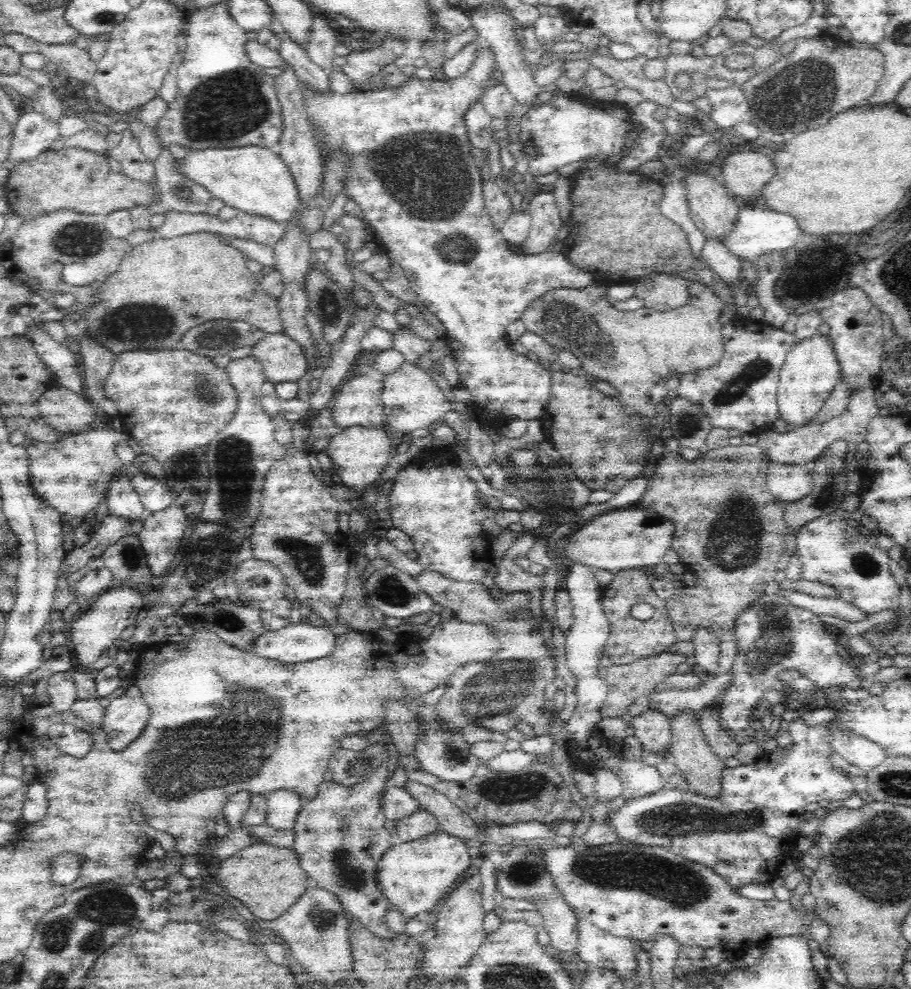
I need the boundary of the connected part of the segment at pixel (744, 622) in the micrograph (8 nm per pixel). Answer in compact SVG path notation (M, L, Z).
M765 593L752 604L752 608L740 614L734 636L740 647L731 668L734 681L718 701L721 725L730 733L748 728L750 709L760 703L764 692L775 686L778 673L785 668L798 670L820 689L855 685L853 662L846 657L840 638L820 621L816 613L798 608L777 594Z

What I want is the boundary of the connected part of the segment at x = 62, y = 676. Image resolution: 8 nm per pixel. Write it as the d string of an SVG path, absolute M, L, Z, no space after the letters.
M72 669L51 674L47 678L47 692L52 710L60 715L71 710L76 702L75 684Z

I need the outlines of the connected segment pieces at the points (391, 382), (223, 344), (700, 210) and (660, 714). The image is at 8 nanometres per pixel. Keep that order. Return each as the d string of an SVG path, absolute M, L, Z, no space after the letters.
M404 364L398 372L384 376L382 392L383 412L386 414L385 424L394 432L408 434L420 428L428 428L441 420L445 413L450 411L450 402L447 402L442 391L430 375L414 364Z
M212 320L188 330L178 348L214 358L242 346L254 346L266 336L242 320Z
M689 174L687 183L684 188L688 195L688 204L690 207L691 217L696 228L704 235L705 240L713 240L718 244L726 245L726 238L734 232L736 222L738 222L738 212L740 208L736 206L732 195L722 184L721 180L710 177L710 175Z
M649 709L631 718L630 724L635 728L635 735L647 750L660 752L671 746L671 717L664 711Z

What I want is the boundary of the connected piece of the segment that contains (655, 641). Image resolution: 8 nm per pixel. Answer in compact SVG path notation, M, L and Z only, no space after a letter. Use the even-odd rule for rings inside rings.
M631 569L626 571L618 571L612 574L612 580L602 589L601 605L605 615L607 616L610 629L610 638L608 644L604 648L605 654L612 659L616 665L626 665L643 658L658 656L664 652L669 652L674 648L674 644L679 640L676 638L671 618L667 615L666 603L654 591L652 587L652 577L648 577L644 570ZM640 601L649 602L654 608L653 616L648 620L635 619L630 615L630 610L634 604Z

